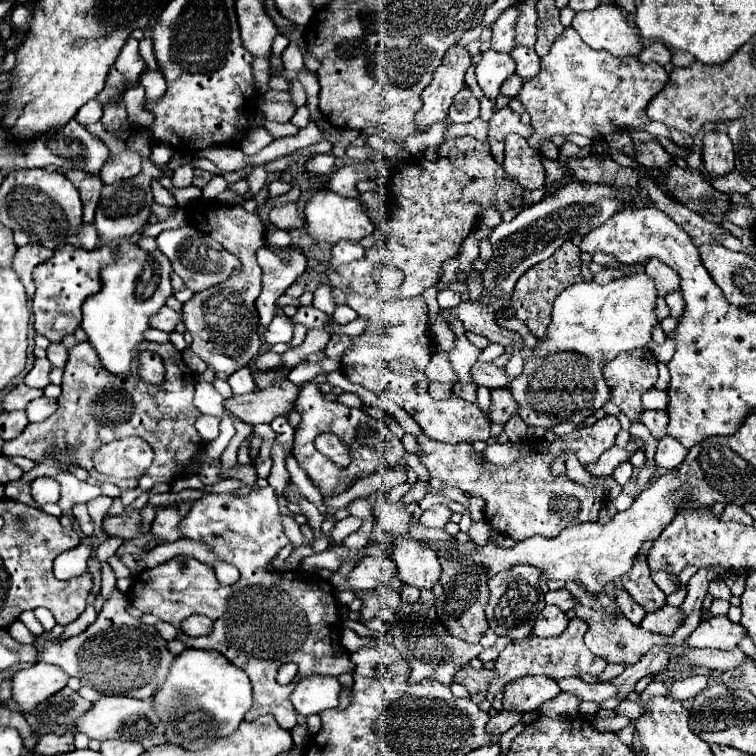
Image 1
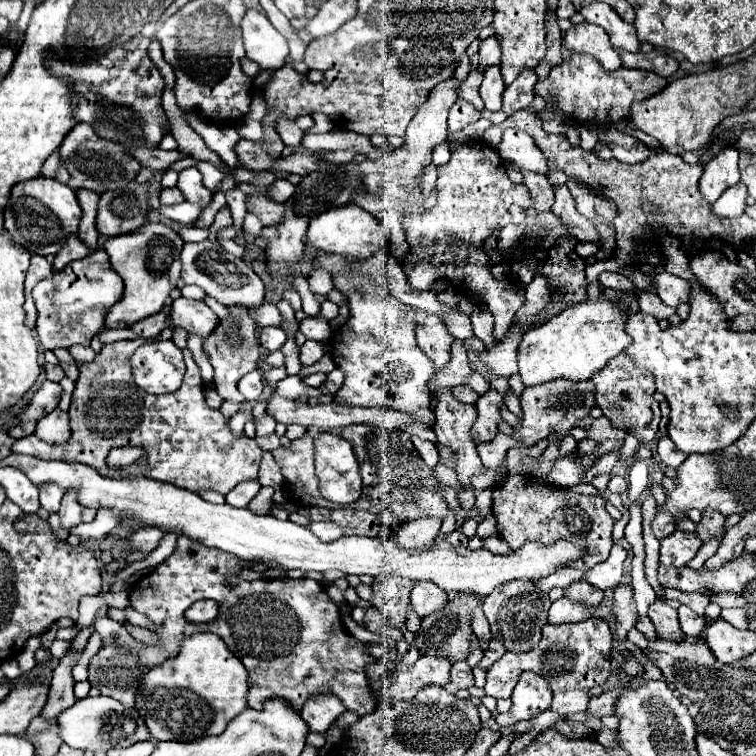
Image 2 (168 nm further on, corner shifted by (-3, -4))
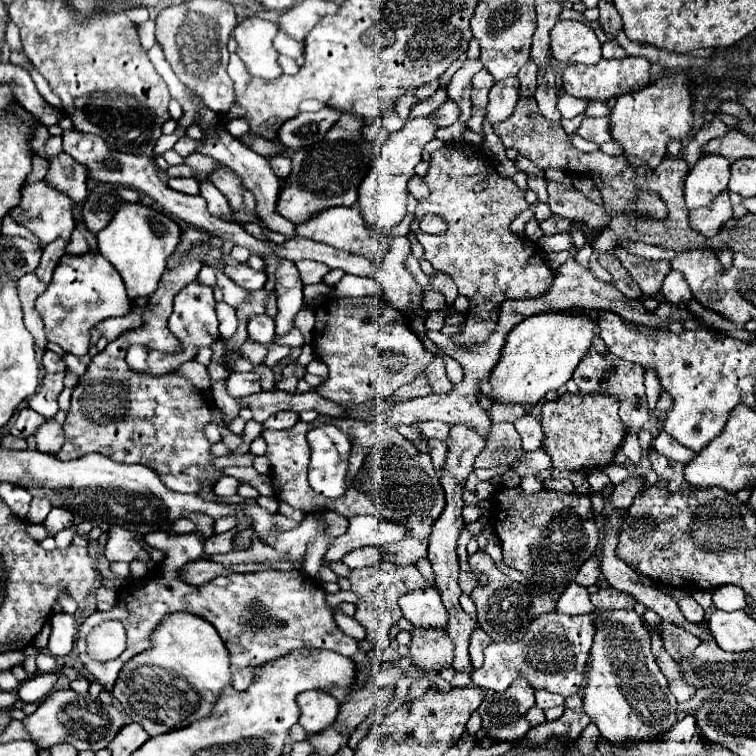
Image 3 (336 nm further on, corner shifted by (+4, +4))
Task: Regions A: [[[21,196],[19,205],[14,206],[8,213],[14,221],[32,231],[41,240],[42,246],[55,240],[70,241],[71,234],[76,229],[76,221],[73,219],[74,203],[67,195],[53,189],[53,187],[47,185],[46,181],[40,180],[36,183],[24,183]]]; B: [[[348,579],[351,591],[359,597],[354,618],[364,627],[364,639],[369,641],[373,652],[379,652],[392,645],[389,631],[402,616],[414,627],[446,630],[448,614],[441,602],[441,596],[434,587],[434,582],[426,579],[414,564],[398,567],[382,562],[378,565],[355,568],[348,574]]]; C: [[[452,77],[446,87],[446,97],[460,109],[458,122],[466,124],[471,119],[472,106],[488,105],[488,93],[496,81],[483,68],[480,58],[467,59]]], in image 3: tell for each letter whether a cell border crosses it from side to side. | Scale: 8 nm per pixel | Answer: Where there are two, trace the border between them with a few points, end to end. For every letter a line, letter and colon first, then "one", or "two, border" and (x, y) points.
A: one
B: two, border (433, 586), (417, 588), (403, 594), (397, 600), (402, 615)
C: two, border (483, 68), (470, 80), (469, 97), (472, 105)

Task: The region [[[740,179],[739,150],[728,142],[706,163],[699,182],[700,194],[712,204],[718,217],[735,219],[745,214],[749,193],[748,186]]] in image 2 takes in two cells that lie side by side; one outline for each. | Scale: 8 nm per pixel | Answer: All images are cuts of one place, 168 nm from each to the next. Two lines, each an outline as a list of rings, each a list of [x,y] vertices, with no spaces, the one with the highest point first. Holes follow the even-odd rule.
[[[728,142],[724,149],[704,166],[699,191],[708,203],[714,204],[726,189],[739,183],[740,179],[739,150],[733,146],[732,142]]]
[[[739,182],[726,189],[712,204],[713,213],[718,217],[735,219],[745,214],[746,200],[749,196],[748,186]]]

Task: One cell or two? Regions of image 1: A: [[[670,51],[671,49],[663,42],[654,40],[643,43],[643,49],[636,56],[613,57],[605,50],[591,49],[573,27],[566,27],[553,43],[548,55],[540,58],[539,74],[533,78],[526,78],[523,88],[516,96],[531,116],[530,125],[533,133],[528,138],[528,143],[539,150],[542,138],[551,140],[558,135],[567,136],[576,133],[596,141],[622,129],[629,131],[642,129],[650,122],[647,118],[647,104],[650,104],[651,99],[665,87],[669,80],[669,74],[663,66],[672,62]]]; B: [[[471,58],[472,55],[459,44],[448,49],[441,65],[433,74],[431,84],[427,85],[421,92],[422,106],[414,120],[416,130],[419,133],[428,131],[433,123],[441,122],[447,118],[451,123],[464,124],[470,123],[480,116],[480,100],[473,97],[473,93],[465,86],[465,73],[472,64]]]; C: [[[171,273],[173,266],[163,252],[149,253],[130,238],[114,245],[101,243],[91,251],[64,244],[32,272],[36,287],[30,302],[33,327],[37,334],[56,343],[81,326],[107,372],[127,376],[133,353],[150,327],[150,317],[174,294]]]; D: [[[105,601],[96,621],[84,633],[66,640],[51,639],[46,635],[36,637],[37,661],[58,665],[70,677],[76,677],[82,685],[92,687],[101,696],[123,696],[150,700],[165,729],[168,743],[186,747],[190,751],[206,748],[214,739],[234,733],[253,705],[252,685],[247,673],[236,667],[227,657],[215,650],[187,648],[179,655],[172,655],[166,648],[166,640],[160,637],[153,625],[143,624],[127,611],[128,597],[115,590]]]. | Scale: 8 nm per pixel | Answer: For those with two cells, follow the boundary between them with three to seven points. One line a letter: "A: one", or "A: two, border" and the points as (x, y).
A: two, border (635, 56), (642, 63), (658, 62), (662, 66)
B: two, border (464, 85), (454, 95), (447, 111), (448, 117)
C: two, border (113, 245), (114, 254), (111, 262), (99, 271), (99, 289), (81, 305), (80, 325)
D: two, border (176, 656), (170, 663), (164, 680), (153, 693), (151, 700)

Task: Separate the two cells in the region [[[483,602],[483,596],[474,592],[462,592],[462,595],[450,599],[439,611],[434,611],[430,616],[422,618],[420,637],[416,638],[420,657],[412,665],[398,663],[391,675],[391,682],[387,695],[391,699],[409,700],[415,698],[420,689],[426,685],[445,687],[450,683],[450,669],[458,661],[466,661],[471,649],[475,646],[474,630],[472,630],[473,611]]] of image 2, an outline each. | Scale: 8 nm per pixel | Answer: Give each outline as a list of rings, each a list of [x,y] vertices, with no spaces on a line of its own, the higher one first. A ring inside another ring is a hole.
[[[462,592],[462,595],[450,599],[439,611],[434,611],[430,616],[422,618],[420,637],[416,638],[421,654],[438,654],[446,657],[452,664],[466,661],[471,649],[475,646],[474,630],[472,630],[473,611],[483,602],[483,596],[474,592]]]
[[[420,654],[418,660],[412,665],[398,663],[394,667],[387,695],[391,699],[409,700],[415,698],[420,689],[426,685],[445,687],[450,683],[450,669],[452,662],[438,654]]]

